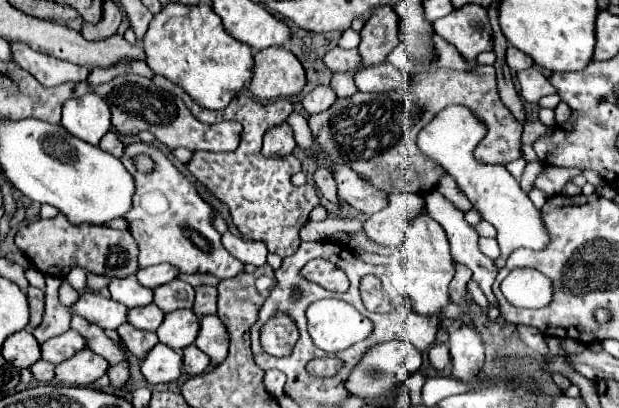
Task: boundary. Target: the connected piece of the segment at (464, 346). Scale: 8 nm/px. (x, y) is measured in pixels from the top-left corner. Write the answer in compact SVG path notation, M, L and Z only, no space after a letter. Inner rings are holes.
M463 322L459 324L457 330L449 332L449 348L451 348L451 356L453 356L453 376L457 376L459 380L471 380L483 366L485 360L485 344L481 334L475 330L473 322Z

